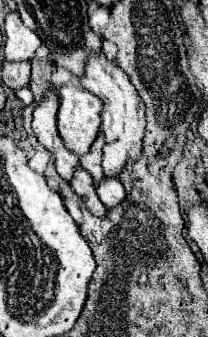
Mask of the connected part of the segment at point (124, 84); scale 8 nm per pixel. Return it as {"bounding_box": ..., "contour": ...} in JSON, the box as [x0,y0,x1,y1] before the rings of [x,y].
{"bounding_box":[80,54,146,178],"contour":[[[104,54],[90,56],[88,66],[86,66],[86,76],[80,82],[88,92],[92,92],[94,96],[98,96],[104,102],[102,112],[100,112],[102,132],[106,136],[102,170],[104,170],[104,176],[118,178],[122,168],[130,160],[138,160],[142,156],[142,138],[144,138],[144,126],[146,126],[144,102],[138,96],[132,82],[128,80],[128,76],[122,72],[122,68],[118,68],[114,62],[106,60]]]}

